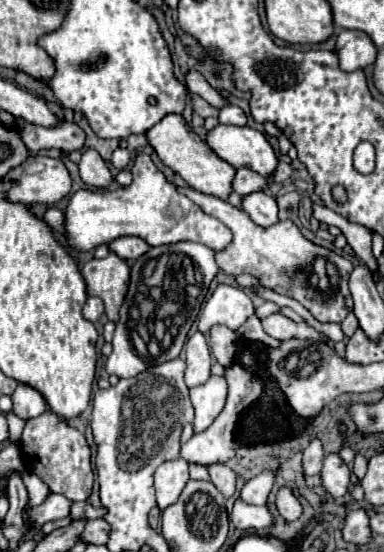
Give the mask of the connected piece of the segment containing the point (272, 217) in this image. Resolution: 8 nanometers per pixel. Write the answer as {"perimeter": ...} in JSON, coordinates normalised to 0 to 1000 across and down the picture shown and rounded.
{"perimeter":[[[651,348],[630,355],[630,380],[646,384],[672,409],[708,409],[724,399],[719,362],[688,348]]]}

